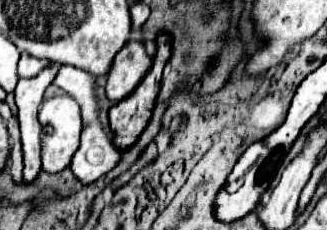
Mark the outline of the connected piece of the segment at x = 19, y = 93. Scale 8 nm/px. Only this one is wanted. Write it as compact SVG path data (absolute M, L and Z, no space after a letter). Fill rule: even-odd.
M44 69L32 79L20 79L16 85L16 105L18 121L22 133L22 151L24 151L24 179L32 181L40 171L40 133L38 107L42 103L46 87L52 83L56 71Z

